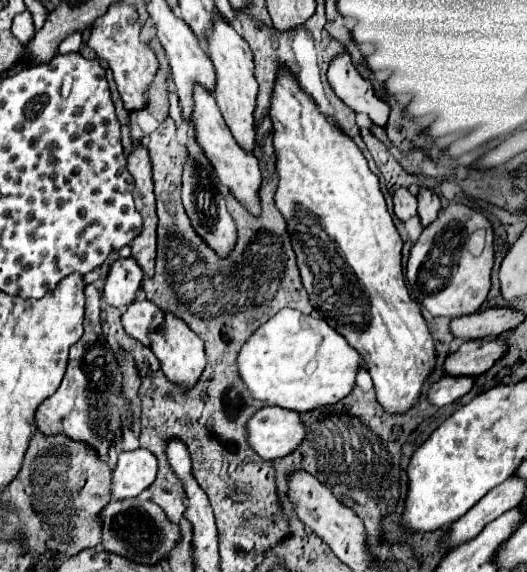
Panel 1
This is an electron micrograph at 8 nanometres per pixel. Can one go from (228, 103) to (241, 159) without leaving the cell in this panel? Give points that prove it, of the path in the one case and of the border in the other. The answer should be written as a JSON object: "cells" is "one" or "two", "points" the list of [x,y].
{"cells":"two","points":[[211,91],[219,111],[222,113],[223,119],[226,121],[227,127],[232,131],[237,143],[242,148],[253,151]]}

